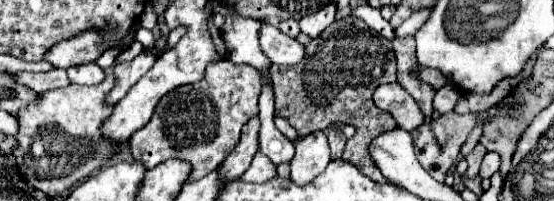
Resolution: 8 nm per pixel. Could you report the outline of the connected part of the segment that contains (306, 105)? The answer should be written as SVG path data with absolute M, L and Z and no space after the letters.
M359 18L333 22L305 46L305 60L295 66L271 64L275 114L285 118L299 132L299 136L307 136L315 130L327 130L333 122L353 124L357 134L347 140L343 158L371 180L387 182L369 160L367 148L375 136L397 126L393 116L381 112L371 98L379 84L395 82L395 56L391 42L387 42L381 34L363 34L367 28L359 26L359 22Z

